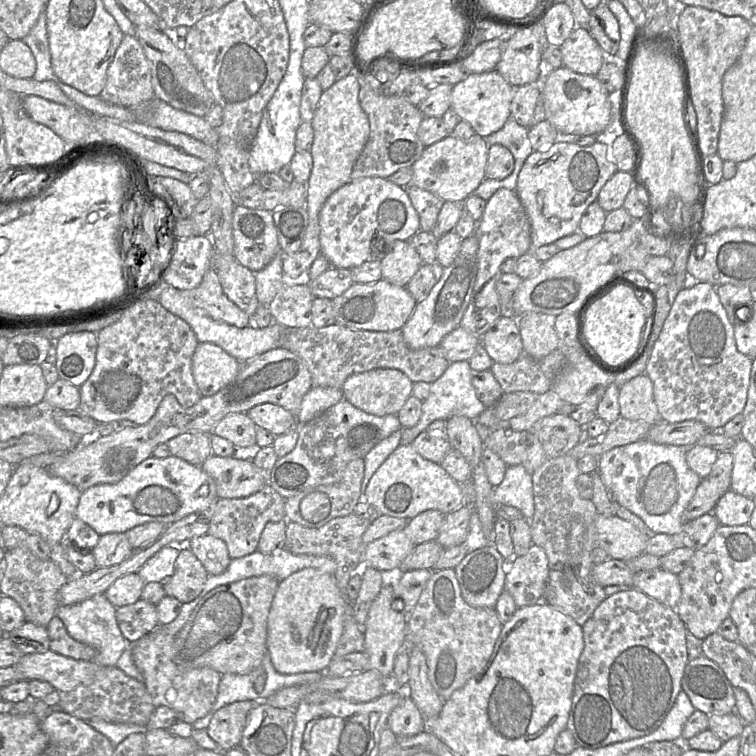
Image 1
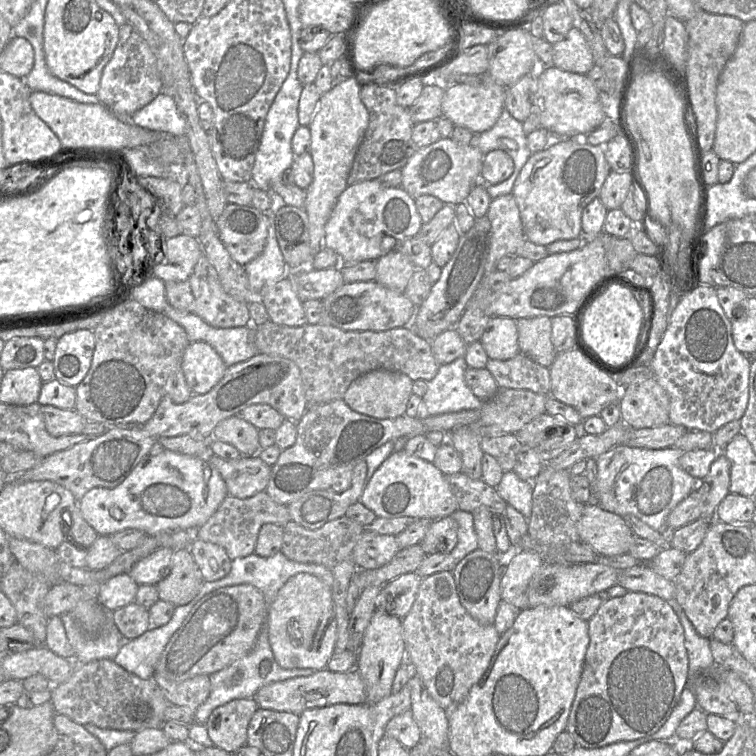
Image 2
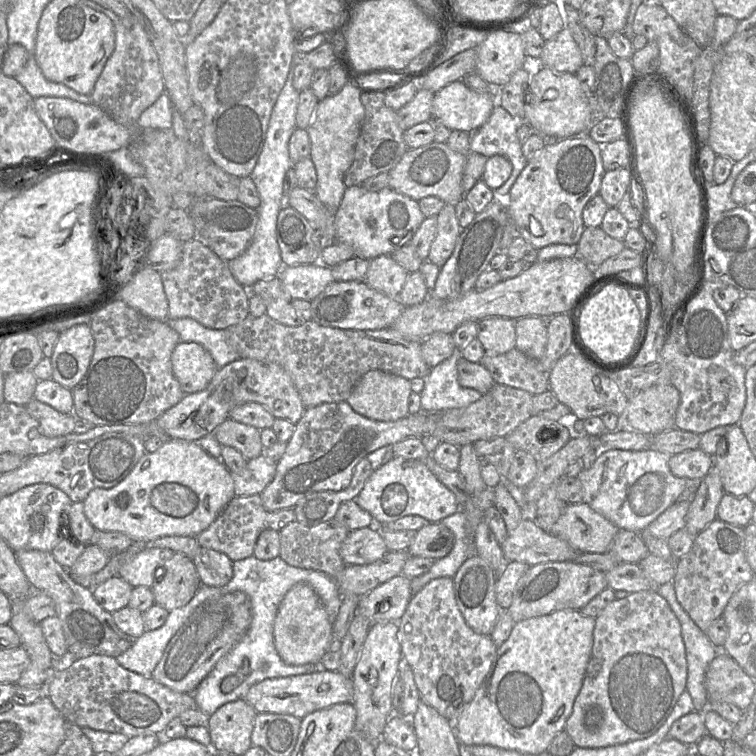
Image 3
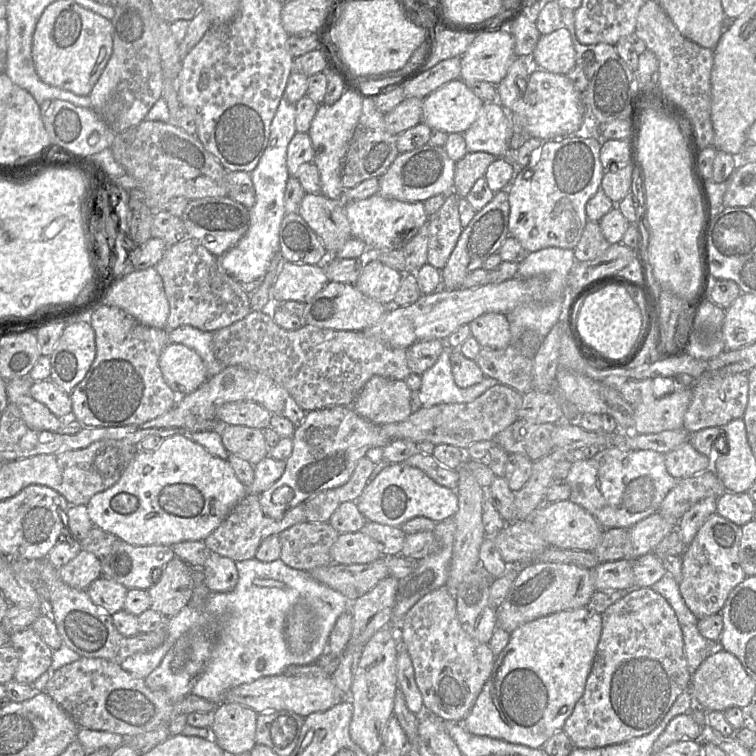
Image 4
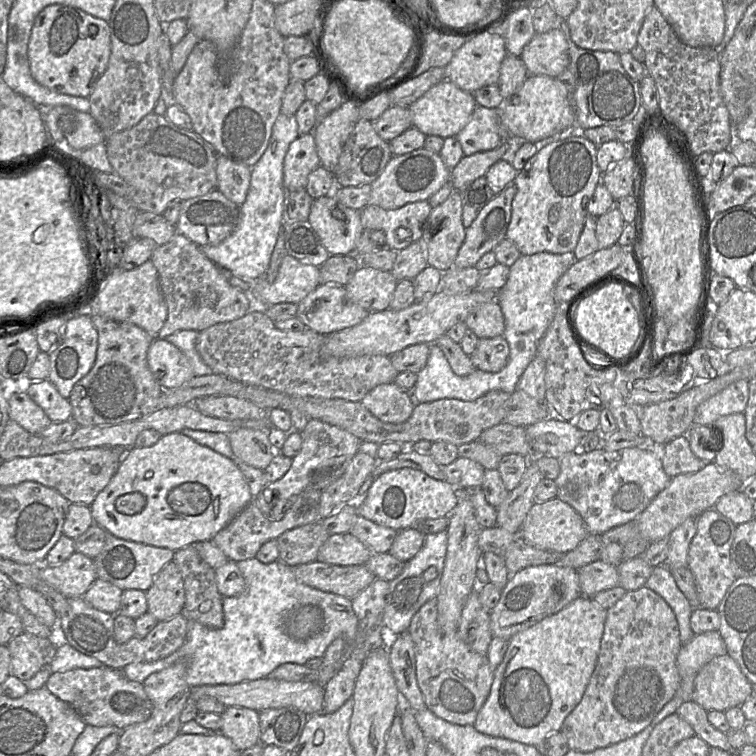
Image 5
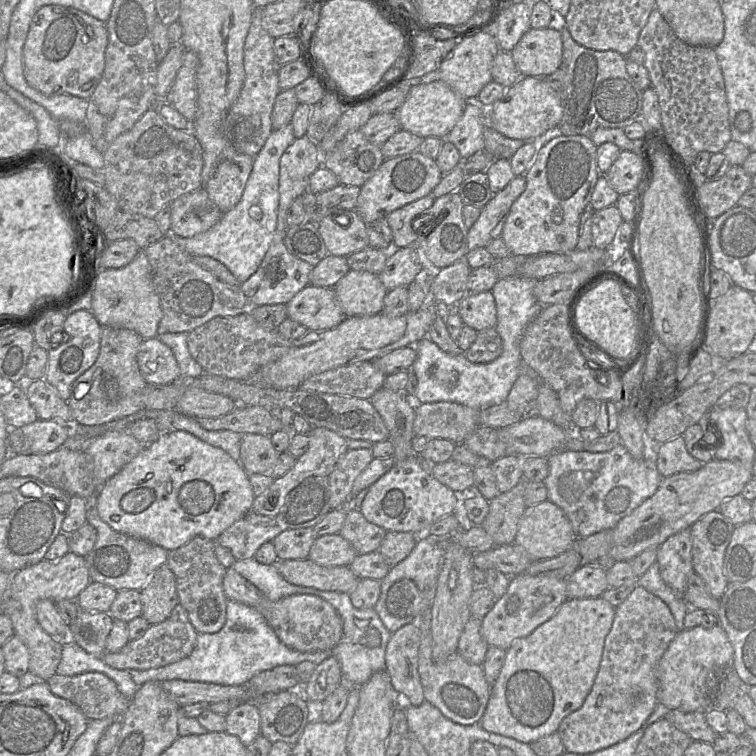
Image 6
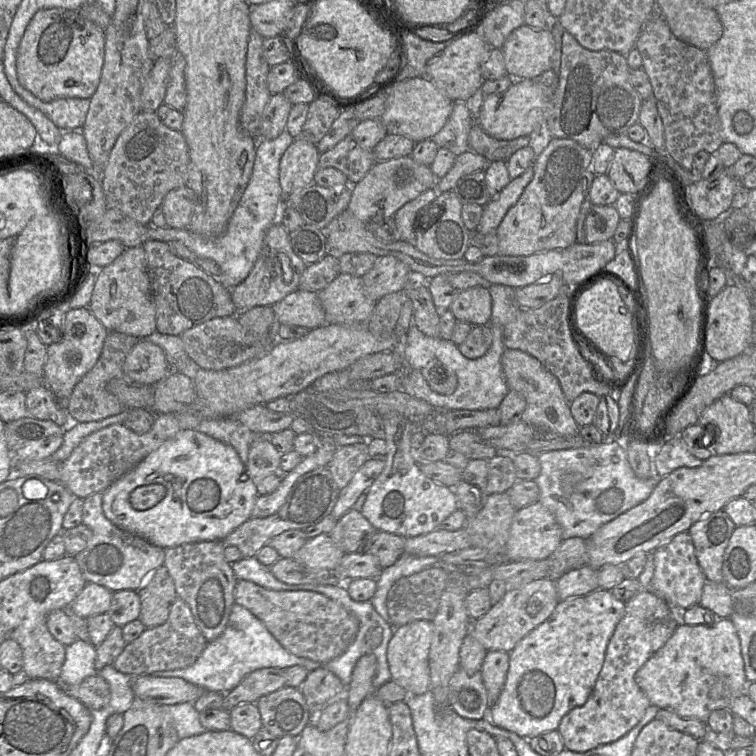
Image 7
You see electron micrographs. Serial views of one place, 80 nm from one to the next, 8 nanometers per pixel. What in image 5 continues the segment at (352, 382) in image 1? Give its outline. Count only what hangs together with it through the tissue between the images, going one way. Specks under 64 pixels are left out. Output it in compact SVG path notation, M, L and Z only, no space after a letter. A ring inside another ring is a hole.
M393 382L376 386L361 403L379 420L393 424L405 422L414 410L406 390Z

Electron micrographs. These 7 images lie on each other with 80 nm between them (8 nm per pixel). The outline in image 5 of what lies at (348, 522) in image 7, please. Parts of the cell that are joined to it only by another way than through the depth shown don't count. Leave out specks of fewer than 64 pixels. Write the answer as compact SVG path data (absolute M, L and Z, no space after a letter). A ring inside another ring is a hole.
M358 515L349 533L359 539L372 553L387 553L398 531Z

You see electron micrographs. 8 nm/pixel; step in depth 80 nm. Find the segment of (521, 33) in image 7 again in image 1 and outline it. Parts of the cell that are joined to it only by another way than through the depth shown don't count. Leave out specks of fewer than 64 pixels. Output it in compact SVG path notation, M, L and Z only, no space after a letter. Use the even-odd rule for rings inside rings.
M575 27L559 47L563 66L574 72L596 76L606 54L588 29Z

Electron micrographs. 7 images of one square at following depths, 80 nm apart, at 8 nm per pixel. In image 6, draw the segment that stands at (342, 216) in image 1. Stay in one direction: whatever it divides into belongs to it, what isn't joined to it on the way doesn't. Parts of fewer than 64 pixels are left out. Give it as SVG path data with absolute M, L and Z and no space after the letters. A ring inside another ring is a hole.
M431 192L418 200L392 211L385 217L392 230L393 248L403 248L410 245L417 246L419 232L421 235L421 232L423 233L423 224L425 223L425 226L427 224L427 219L423 220L423 217L426 215L424 211L433 205L435 199Z

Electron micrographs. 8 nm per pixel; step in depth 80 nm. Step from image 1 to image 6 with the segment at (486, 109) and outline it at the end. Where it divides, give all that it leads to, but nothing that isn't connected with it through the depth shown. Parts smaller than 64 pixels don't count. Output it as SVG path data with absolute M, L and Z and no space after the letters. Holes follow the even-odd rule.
M442 80L422 83L413 86L403 104L394 111L401 129L425 137L442 138L448 134L461 118L466 99L456 93Z

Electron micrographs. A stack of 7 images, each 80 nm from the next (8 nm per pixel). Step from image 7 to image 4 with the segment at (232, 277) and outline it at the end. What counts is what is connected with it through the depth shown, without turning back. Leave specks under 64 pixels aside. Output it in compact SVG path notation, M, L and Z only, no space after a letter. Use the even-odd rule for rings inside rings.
M283 95L271 122L267 146L257 166L250 173L255 188L255 204L249 209L248 230L233 248L218 257L222 267L236 281L250 282L263 278L272 258L279 251L279 230L286 214L284 194L290 177L287 169L287 149L297 132L295 119L296 106L288 102Z

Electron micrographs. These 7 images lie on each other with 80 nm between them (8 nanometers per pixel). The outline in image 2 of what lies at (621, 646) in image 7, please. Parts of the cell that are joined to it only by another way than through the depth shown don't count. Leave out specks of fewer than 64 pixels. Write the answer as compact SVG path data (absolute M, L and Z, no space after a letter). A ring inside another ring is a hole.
M627 592L624 596L610 598L599 607L588 620L588 633L589 646L566 727L576 745L584 748L601 748L612 743L637 740L656 733L670 717L683 689L688 687L688 655L684 643L684 630L672 607L658 596Z

